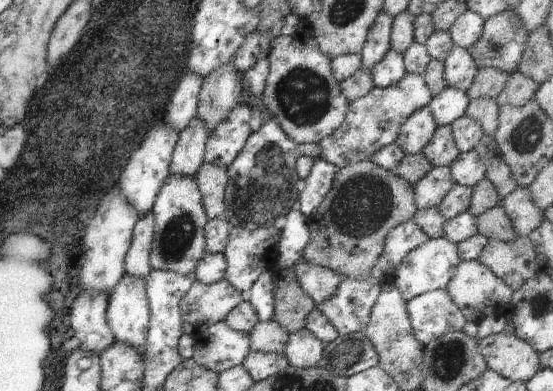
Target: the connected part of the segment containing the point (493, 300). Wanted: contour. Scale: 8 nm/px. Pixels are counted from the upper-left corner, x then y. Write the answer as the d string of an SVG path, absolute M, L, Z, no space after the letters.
M460 260L445 291L466 321L473 323L487 315L487 307L507 305L513 293L509 285L477 260Z

